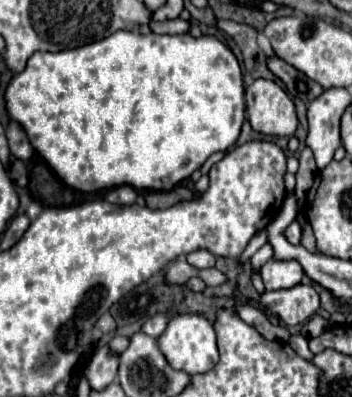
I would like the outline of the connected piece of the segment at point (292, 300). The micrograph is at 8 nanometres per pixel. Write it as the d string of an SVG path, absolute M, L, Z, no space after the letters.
M292 286L290 290L266 290L258 298L258 306L262 310L270 310L276 314L284 324L288 326L298 326L308 322L318 306L318 294L312 286Z

